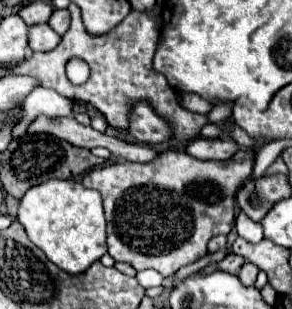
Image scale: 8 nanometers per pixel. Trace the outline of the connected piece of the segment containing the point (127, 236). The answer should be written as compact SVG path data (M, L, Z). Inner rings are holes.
M254 149L238 151L228 161L202 161L180 151L166 151L152 163L112 163L92 169L84 175L82 185L102 193L108 223L108 253L114 261L126 261L136 271L154 269L162 277L174 275L180 267L208 253L206 243L216 235L228 235L236 219L236 189L252 175Z

